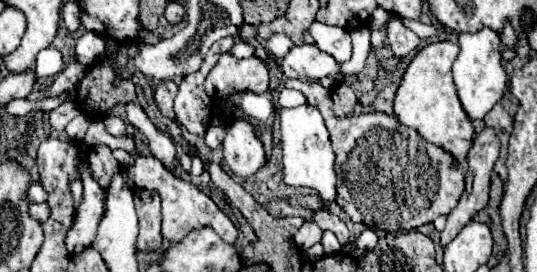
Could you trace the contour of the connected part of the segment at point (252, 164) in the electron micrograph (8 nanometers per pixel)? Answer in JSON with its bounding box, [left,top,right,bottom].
[222,119,266,177]

